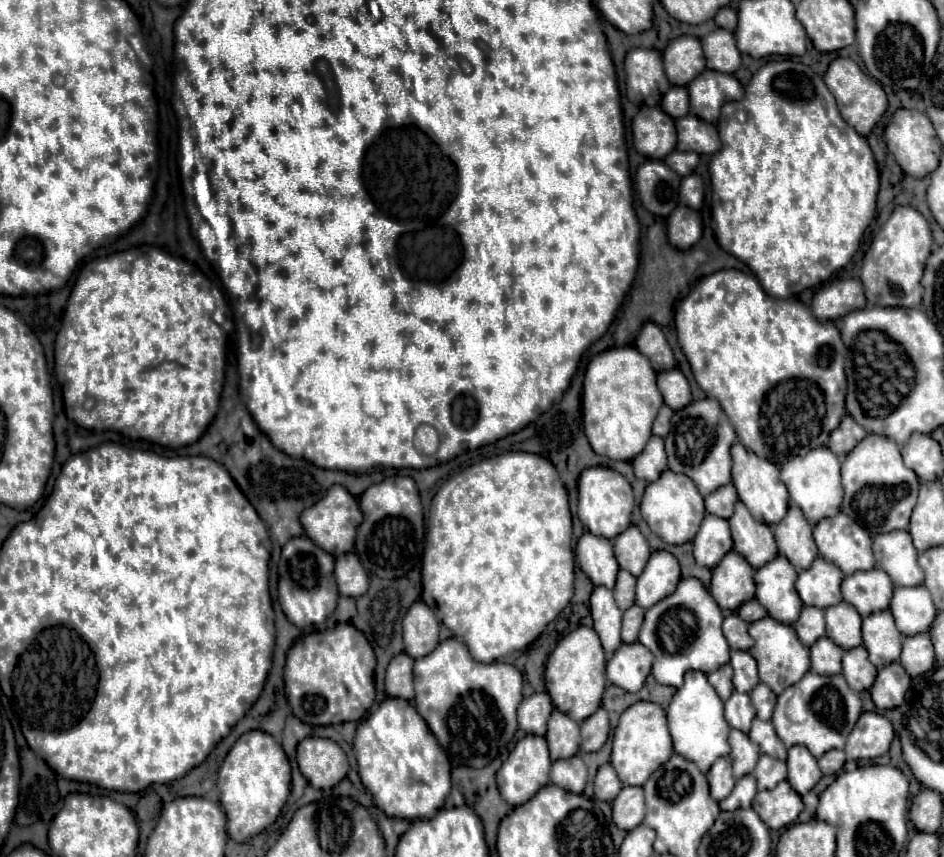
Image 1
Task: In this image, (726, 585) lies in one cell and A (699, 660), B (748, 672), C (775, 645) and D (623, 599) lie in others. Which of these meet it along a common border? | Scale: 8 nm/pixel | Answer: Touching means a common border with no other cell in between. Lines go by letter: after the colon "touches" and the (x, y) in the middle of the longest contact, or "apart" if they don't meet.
A: touches (714, 600)
B: apart
C: apart
D: apart

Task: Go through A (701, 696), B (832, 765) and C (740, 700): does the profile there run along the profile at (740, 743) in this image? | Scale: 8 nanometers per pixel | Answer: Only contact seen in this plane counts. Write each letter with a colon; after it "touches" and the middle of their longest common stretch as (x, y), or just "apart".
A: touches (728, 743)
B: apart
C: touches (740, 730)

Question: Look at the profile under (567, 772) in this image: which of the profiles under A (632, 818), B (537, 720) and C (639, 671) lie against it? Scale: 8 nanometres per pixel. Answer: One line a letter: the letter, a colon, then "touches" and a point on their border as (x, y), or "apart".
A: apart
B: apart
C: apart

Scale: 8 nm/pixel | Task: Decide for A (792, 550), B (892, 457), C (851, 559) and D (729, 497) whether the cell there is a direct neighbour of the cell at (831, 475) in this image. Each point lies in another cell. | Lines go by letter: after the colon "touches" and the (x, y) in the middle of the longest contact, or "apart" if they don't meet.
A: touches (805, 516)
B: touches (841, 484)
C: touches (827, 517)
D: apart

